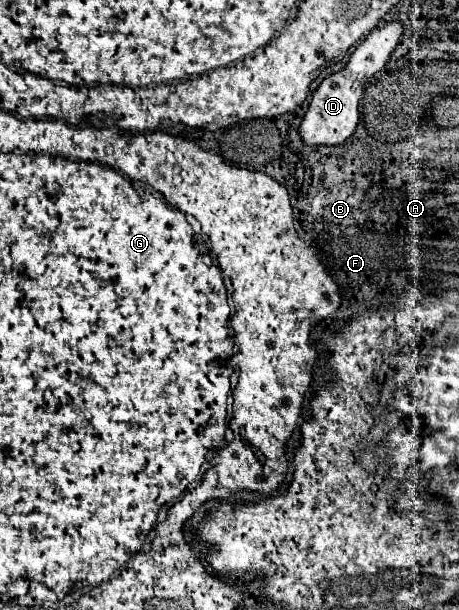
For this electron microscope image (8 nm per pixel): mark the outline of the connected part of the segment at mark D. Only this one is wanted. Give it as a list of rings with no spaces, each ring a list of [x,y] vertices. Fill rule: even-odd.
[[[397,21],[385,23],[383,27],[375,29],[359,47],[355,47],[347,65],[341,71],[331,73],[329,77],[321,81],[299,125],[299,135],[303,145],[339,145],[353,135],[359,123],[359,99],[361,99],[363,87],[377,71],[385,67],[385,61],[389,59],[395,45],[399,43],[401,33],[403,33],[403,27]]]

